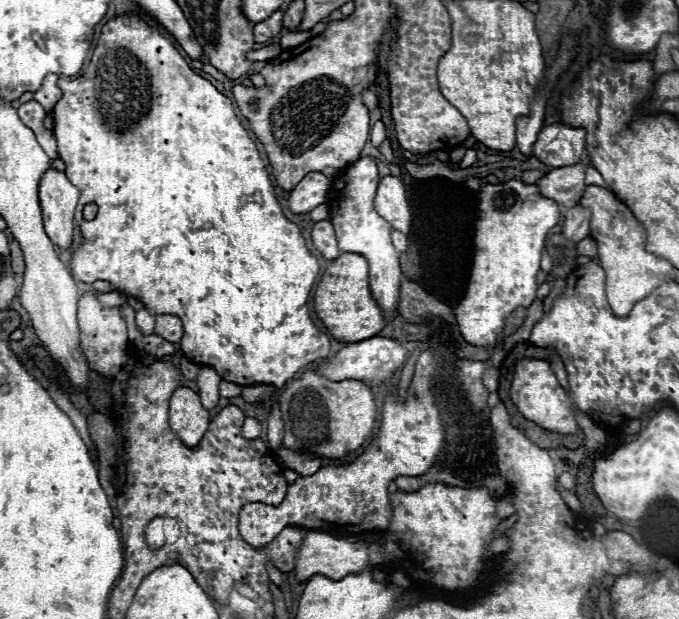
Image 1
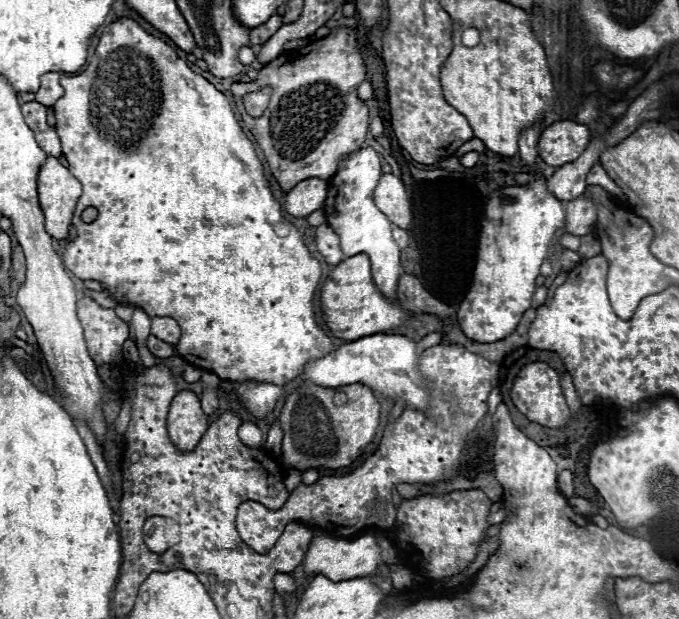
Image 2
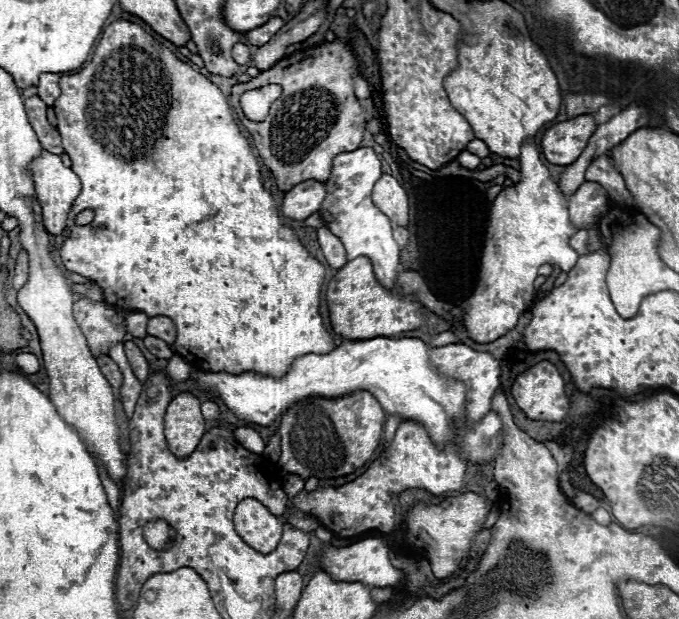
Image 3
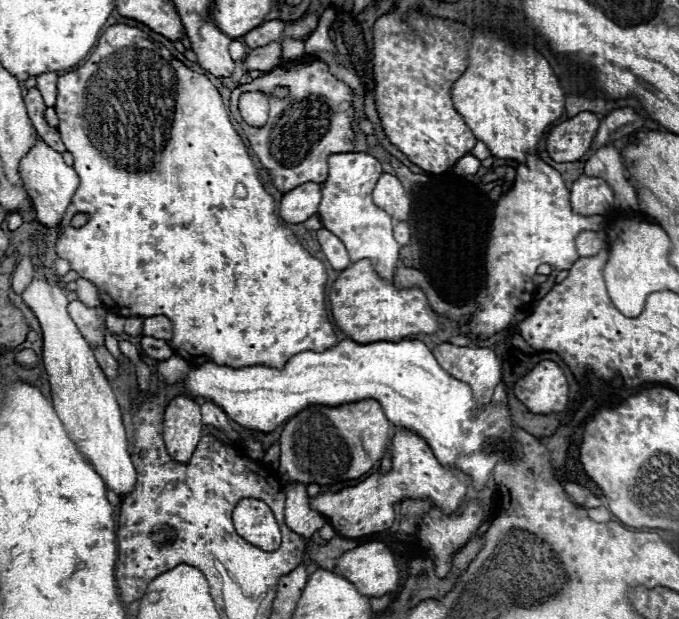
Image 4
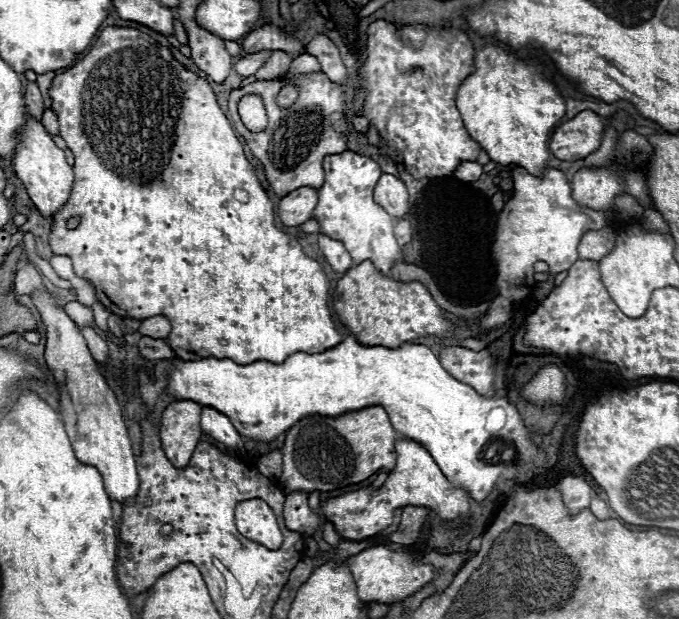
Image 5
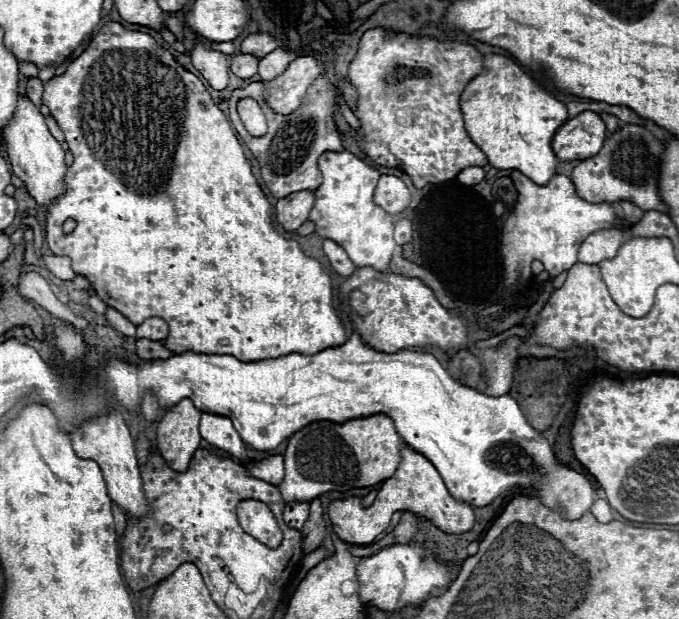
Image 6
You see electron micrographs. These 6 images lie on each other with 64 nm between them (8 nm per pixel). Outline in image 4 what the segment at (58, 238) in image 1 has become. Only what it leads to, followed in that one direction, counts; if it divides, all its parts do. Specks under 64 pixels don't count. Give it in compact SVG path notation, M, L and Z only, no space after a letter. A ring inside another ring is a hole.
M38 140L36 146L22 158L20 172L22 172L22 178L24 178L26 186L28 186L28 194L34 200L34 208L36 208L36 214L38 214L38 222L44 224L46 228L60 226L60 222L64 218L64 212L70 206L72 196L76 194L78 184L80 184L80 178L74 172L74 168L68 166L62 160L62 154L60 152L52 150L50 146L46 146L44 142Z

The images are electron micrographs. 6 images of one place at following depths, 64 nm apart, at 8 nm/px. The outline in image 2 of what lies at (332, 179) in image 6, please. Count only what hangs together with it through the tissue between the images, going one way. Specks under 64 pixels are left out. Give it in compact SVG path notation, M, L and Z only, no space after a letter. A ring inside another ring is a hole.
M362 148L356 154L344 158L338 172L328 182L328 198L322 210L326 214L328 226L332 226L332 230L340 236L342 252L346 254L346 250L356 250L358 254L366 254L372 264L374 286L384 298L394 300L400 278L400 248L392 238L392 222L380 214L372 202L380 176L380 160L372 148Z

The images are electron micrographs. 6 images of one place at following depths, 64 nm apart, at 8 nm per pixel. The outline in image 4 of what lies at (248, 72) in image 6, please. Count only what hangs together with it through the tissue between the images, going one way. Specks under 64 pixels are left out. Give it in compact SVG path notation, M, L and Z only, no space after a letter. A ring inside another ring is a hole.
M270 42L266 46L254 48L246 60L244 60L244 68L246 70L272 70L276 66L276 62L280 60L282 52L280 52L280 42Z

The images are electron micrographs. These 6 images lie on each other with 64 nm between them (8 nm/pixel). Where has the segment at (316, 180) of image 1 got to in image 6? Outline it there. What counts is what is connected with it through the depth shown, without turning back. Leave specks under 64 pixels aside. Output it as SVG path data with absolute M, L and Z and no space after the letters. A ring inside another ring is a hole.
M300 190L278 200L276 218L284 230L296 230L300 224L308 220L312 208L314 208L314 192Z

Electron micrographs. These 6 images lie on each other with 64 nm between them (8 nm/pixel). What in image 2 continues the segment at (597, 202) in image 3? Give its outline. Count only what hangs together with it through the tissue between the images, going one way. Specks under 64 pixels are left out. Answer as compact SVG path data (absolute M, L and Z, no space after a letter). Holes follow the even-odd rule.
M580 196L564 204L566 208L566 232L574 236L586 236L596 222L596 206L590 198Z

